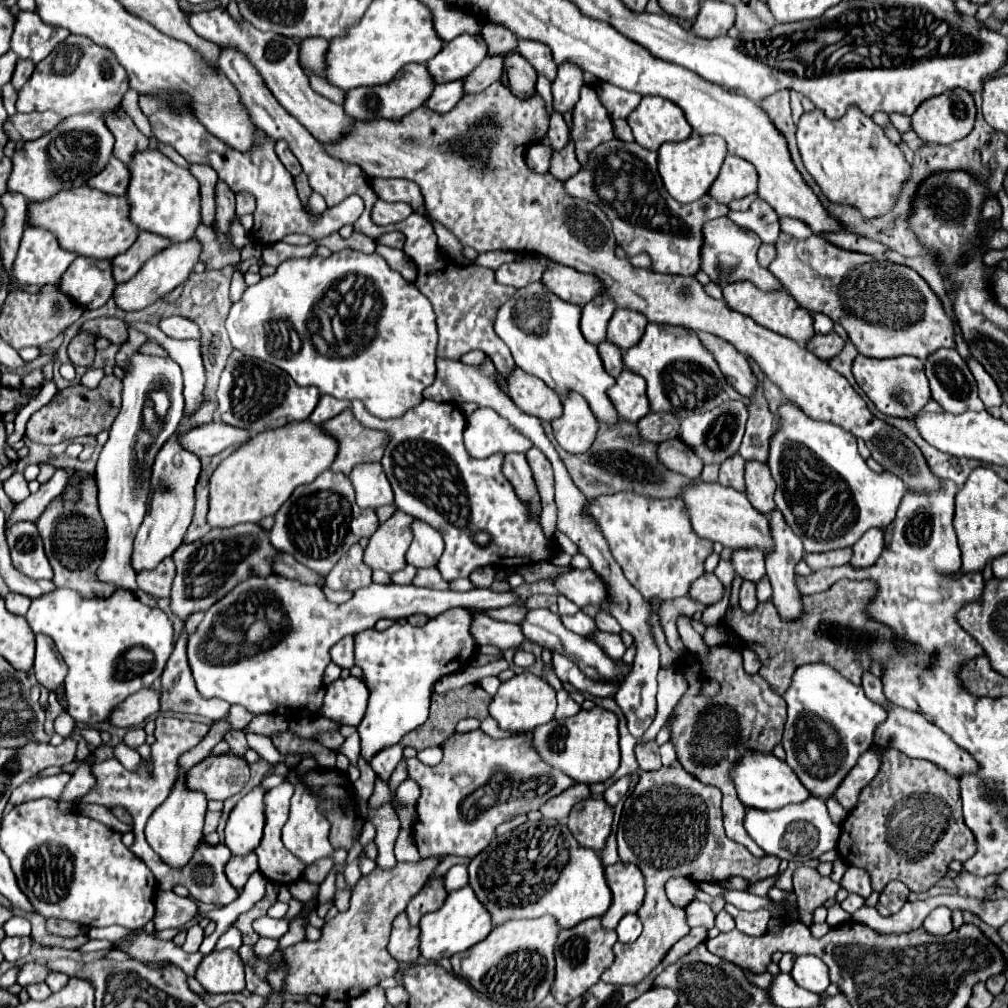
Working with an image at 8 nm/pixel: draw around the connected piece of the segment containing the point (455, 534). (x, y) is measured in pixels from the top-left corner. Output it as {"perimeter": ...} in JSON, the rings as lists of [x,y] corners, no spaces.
{"perimeter":[[[353,400],[353,414],[363,426],[373,430],[385,430],[391,434],[391,440],[381,458],[381,466],[393,488],[395,506],[441,532],[445,540],[445,552],[437,564],[437,570],[441,572],[445,582],[467,578],[475,568],[481,566],[503,566],[503,570],[517,570],[529,564],[551,560],[555,546],[543,536],[539,520],[529,518],[527,506],[515,496],[511,482],[503,476],[503,454],[491,454],[483,460],[469,456],[463,444],[465,416],[457,406],[423,400],[419,406],[407,410],[399,420],[379,420],[365,410],[361,400]]]}

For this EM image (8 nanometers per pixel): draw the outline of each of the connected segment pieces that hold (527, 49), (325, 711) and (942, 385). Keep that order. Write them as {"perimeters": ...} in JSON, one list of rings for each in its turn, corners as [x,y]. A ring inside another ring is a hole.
{"perimeters":[[[[519,40],[517,52],[523,54],[523,58],[541,74],[545,74],[549,80],[555,80],[557,76],[557,64],[553,62],[551,50],[545,44],[533,42],[533,40]]],[[[353,676],[345,680],[339,678],[331,686],[327,686],[325,702],[319,710],[319,716],[335,720],[339,722],[339,726],[357,726],[365,716],[367,698],[369,690],[361,680]]],[[[939,348],[927,356],[925,374],[929,378],[931,398],[937,400],[943,410],[953,414],[985,410],[985,404],[977,396],[977,382],[955,348]]]]}

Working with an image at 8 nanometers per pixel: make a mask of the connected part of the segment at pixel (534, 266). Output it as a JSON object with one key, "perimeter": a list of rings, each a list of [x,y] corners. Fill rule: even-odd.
{"perimeter":[[[539,256],[537,260],[523,260],[523,262],[511,262],[503,264],[495,272],[495,280],[499,284],[515,286],[515,288],[525,288],[527,284],[533,284],[542,278],[542,274],[549,263],[549,259]]]}

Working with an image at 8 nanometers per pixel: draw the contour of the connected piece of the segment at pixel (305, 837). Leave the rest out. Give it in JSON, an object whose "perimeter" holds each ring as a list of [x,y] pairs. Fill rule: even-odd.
{"perimeter":[[[303,784],[295,786],[295,794],[291,798],[291,814],[289,820],[283,828],[283,844],[287,846],[289,852],[293,852],[299,860],[303,860],[305,864],[313,864],[319,858],[327,858],[331,856],[335,862],[345,862],[347,858],[347,850],[339,848],[335,850],[329,842],[329,820],[327,816],[319,810],[319,798],[313,796]]]}

